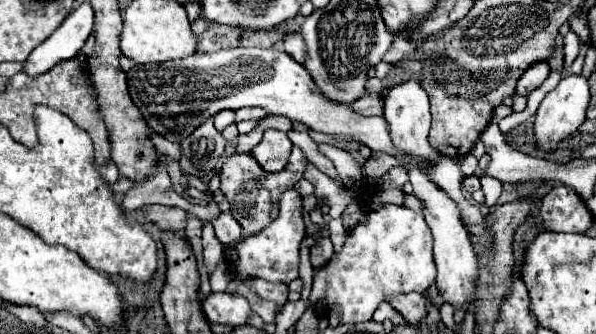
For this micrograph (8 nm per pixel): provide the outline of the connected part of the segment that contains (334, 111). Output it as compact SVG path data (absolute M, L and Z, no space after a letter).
M225 49L211 55L195 53L185 59L139 65L129 71L129 93L149 127L175 143L189 137L207 117L223 109L261 107L275 115L301 121L313 131L347 135L371 151L393 151L383 117L357 115L349 105L331 103L313 83L309 71L279 49Z

